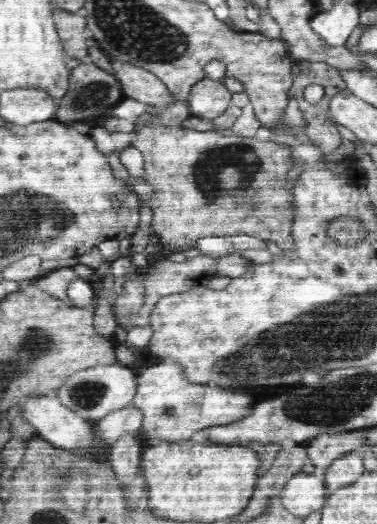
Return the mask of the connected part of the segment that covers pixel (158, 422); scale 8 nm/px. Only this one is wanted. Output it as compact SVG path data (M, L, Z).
M162 361L160 365L148 365L137 374L136 395L131 402L142 411L142 427L146 443L156 441L177 442L187 440L194 432L218 424L231 424L246 417L246 409L254 405L254 395L246 391L226 391L192 383L184 377L184 369L178 361Z

